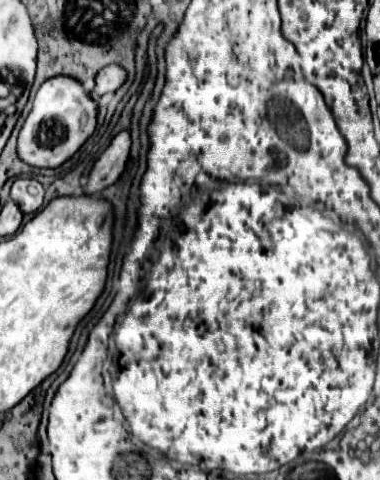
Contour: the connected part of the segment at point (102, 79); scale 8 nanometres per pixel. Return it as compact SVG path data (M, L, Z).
M117 64L103 68L95 76L95 88L93 88L91 96L99 98L99 96L103 96L107 92L115 92L125 82L125 76L127 76L127 72L121 66L117 66Z

